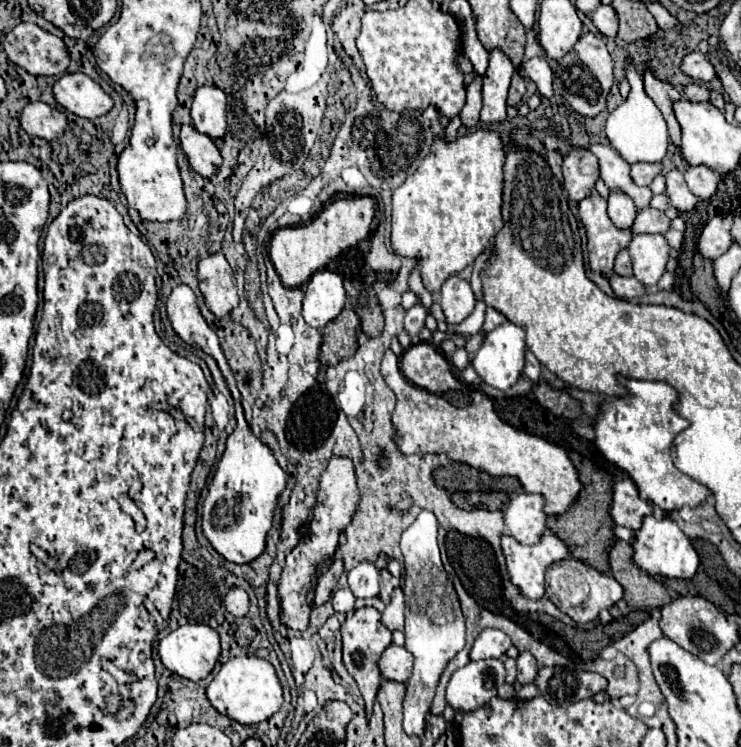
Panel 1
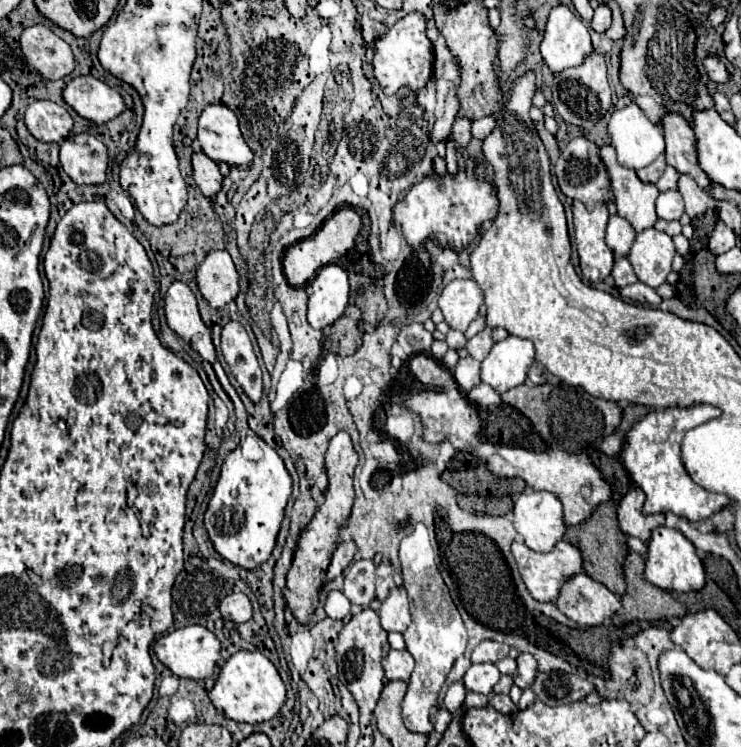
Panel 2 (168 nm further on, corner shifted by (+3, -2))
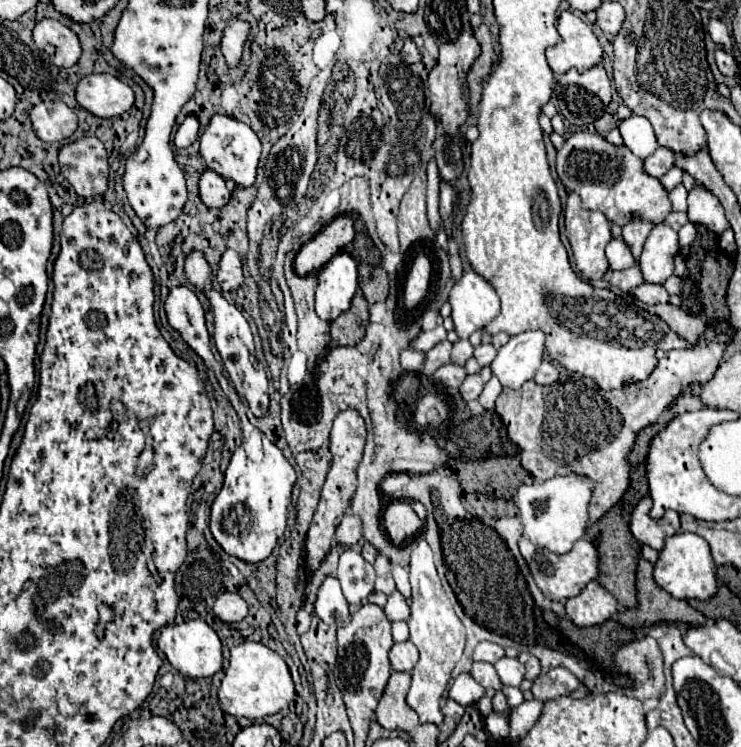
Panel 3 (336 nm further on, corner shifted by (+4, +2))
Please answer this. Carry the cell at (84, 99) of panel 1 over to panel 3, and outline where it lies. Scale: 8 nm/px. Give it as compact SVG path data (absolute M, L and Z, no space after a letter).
M90 74L78 82L76 100L100 118L124 114L134 104L134 90L112 74Z

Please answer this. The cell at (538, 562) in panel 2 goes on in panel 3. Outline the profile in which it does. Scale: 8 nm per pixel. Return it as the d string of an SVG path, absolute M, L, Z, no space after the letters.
M522 536L518 544L520 544L522 556L526 558L526 562L530 566L530 572L532 572L538 588L542 590L542 594L548 600L568 600L568 598L574 598L574 596L578 596L586 588L588 582L598 580L598 576L600 576L600 570L598 570L598 550L596 550L594 542L588 540L588 538L582 538L580 542L576 542L576 546L568 554L562 554L562 556L546 552L546 550L534 546L526 536Z

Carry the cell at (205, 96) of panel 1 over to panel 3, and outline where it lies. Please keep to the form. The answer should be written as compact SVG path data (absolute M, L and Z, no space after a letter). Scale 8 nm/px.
M216 114L200 136L200 154L210 170L220 174L224 180L232 180L238 186L252 186L256 182L256 168L260 160L260 140L254 130L236 118Z

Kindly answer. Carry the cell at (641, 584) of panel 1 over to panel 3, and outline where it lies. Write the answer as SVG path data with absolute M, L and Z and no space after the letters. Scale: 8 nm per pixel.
M640 558L638 562L638 572L636 572L636 588L638 588L638 606L632 608L632 610L624 610L620 612L618 620L622 626L626 628L650 628L658 622L684 622L684 624L690 624L690 626L702 626L706 624L706 616L698 610L694 610L686 600L678 600L674 596L670 596L666 590L662 590L656 582L654 582L654 566Z

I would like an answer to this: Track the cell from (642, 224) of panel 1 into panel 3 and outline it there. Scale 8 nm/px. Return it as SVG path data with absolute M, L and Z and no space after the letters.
M670 212L670 214L668 214L668 218L666 218L666 224L668 224L668 226L672 226L674 230L680 230L686 222L688 222L686 212Z

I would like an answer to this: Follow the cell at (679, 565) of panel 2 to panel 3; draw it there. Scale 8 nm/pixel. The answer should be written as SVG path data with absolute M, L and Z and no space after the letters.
M680 532L666 538L666 548L654 566L654 578L660 588L680 600L710 600L718 592L716 564L710 554L710 546L704 538L690 532Z

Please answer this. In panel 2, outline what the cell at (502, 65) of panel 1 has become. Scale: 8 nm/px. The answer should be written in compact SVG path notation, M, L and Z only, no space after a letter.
M483 116L483 118L479 118L479 120L473 120L473 130L471 130L471 134L475 136L475 138L487 138L491 132L493 132L493 128L495 128L495 118L493 116Z

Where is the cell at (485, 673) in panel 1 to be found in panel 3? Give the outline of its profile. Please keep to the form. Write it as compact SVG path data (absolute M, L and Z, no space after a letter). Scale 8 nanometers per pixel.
M474 662L470 674L472 674L472 678L478 680L484 688L496 688L496 690L502 690L502 684L500 684L498 674L496 674L496 670L494 670L492 664L488 664L488 662Z

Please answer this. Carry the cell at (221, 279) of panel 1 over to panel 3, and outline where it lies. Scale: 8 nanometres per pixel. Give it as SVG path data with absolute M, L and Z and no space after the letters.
M226 250L220 258L220 268L218 268L218 282L224 292L236 290L244 282L242 274L242 258L236 250Z

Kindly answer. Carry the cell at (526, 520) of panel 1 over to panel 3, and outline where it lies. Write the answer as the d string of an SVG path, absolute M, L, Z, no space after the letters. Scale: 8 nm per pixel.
M568 474L550 478L544 482L522 484L516 492L516 506L526 536L532 544L550 550L554 554L566 554L586 534L588 528L588 504L594 492L594 480L582 474Z

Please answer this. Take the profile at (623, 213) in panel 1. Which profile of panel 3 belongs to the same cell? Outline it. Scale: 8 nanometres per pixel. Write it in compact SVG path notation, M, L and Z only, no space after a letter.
M612 238L612 242L606 248L606 258L610 262L610 270L626 270L634 264L634 258L626 246L626 242Z

